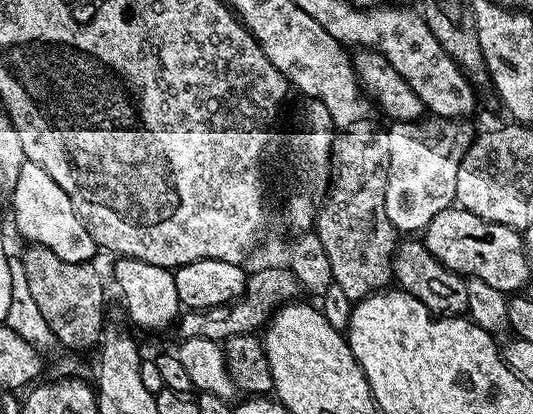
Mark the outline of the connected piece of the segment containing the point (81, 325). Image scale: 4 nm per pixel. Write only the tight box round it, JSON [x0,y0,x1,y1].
[19,244,104,348]

